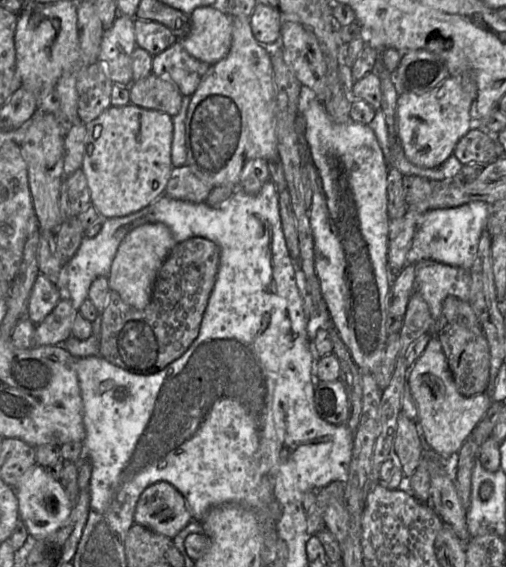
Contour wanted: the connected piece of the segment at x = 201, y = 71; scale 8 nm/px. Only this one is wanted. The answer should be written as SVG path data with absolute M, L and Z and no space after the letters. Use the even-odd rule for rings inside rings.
M181 39L161 53L153 56L152 74L170 79L182 96L191 96L210 69L210 64L191 56Z

